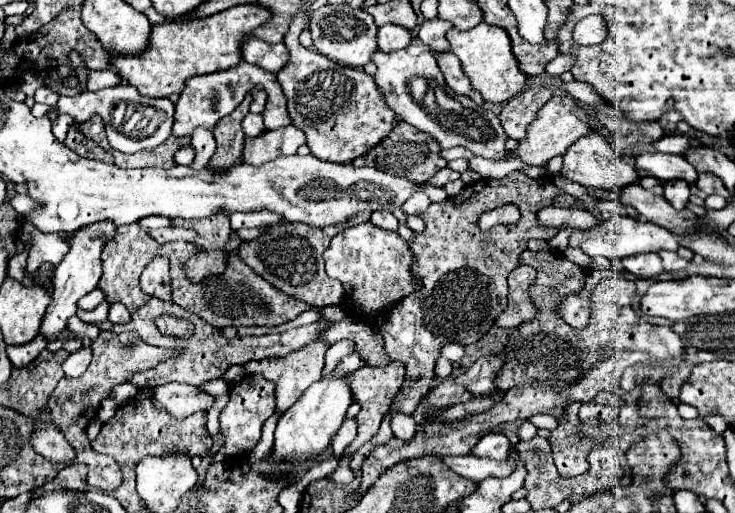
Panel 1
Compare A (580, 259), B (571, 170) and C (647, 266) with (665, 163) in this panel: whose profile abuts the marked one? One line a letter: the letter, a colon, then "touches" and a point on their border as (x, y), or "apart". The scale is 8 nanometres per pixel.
A: apart
B: touches (634, 165)
C: apart

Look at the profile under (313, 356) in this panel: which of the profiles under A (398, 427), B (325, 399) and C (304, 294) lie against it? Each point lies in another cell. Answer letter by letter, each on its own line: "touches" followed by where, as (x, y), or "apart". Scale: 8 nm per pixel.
A: apart
B: touches (302, 394)
C: apart

